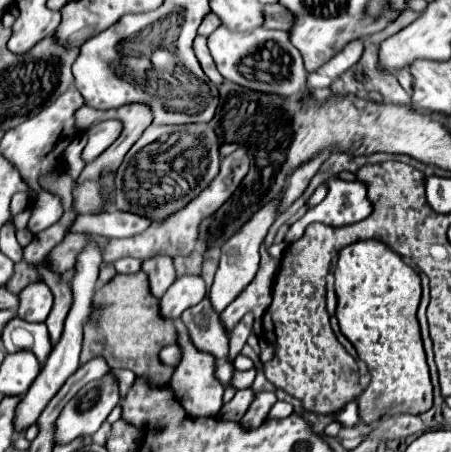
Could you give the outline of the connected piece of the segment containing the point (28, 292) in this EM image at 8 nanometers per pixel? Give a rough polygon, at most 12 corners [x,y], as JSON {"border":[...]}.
{"border":[[45,282],[19,292],[17,316],[45,322],[53,294]]}

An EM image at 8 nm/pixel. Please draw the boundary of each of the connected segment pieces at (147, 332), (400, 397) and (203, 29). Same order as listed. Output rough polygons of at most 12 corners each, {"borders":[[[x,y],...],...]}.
{"borders":[[[115,274],[93,296],[81,366],[101,356],[153,386],[173,368],[159,350],[147,276]],[[345,246],[335,316],[371,374],[361,420],[427,412],[419,274]],[[213,12],[203,18],[199,26],[201,36],[209,36],[219,24]]]}

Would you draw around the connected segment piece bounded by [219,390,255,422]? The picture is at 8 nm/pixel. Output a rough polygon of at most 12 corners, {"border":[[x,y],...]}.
{"border":[[235,392],[219,410],[219,420],[239,422],[255,392]]}

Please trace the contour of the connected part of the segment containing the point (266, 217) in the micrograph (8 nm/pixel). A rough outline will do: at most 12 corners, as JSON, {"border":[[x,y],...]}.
{"border":[[281,194],[223,246],[209,290],[221,314],[255,278]]}

